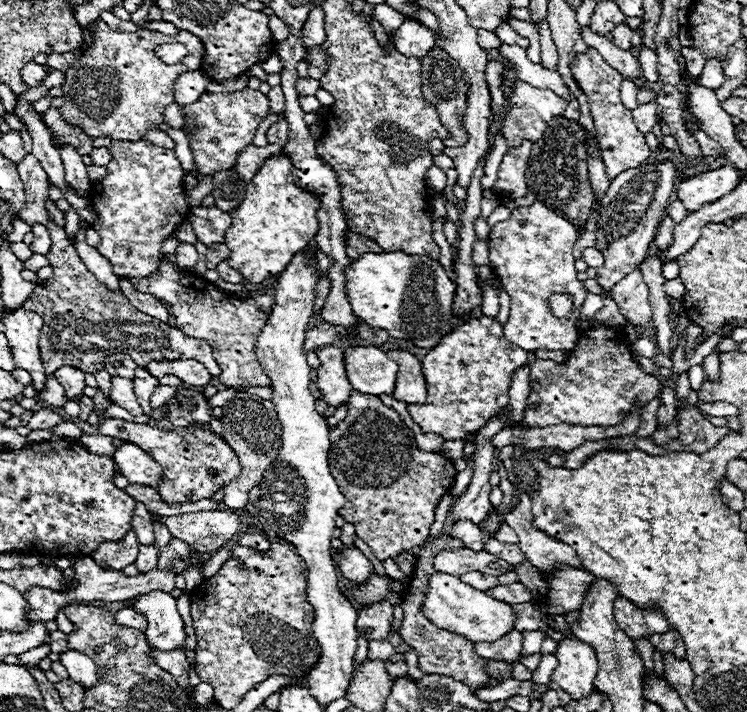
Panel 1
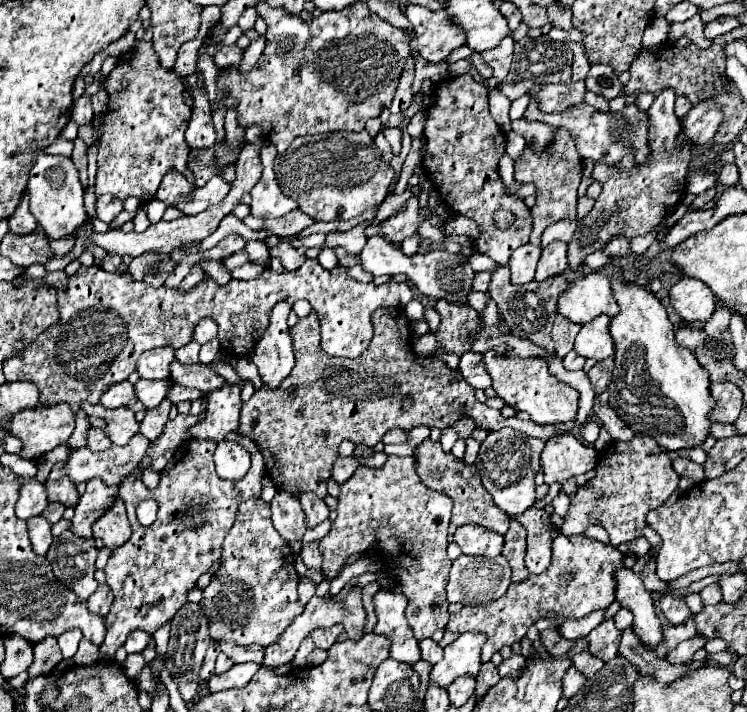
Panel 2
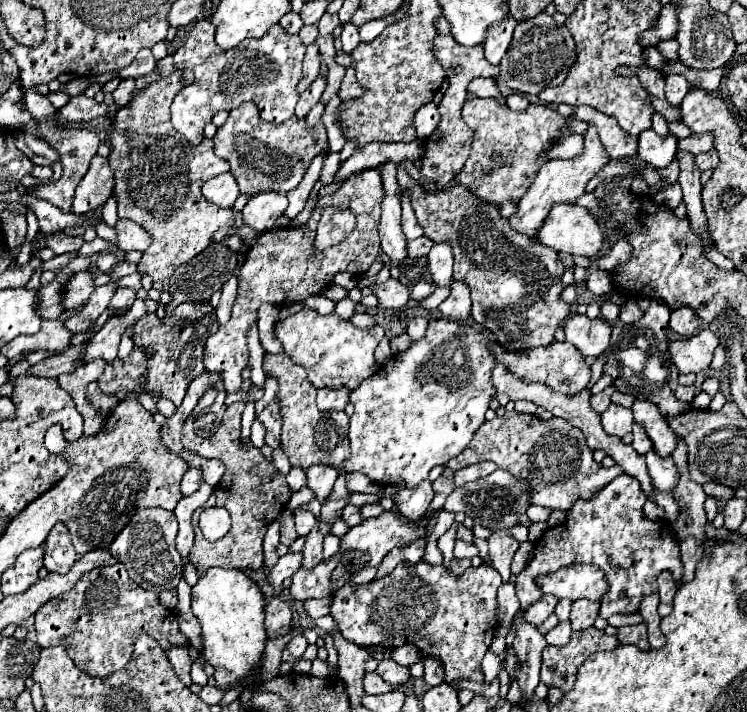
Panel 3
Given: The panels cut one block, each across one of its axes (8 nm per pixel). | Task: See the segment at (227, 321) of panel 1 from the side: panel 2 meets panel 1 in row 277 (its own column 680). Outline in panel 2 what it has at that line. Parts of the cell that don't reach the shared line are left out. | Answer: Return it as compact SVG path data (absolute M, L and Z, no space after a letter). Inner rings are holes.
M664 88L660 96L648 110L650 130L648 140L652 142L652 160L638 166L632 162L632 156L622 158L618 166L594 166L594 180L602 184L602 194L596 198L594 208L568 244L568 262L572 270L580 270L584 266L584 256L598 252L612 236L624 234L626 238L634 238L640 234L648 234L666 214L670 214L680 198L686 194L686 172L690 162L690 146L678 146L676 134L680 132L680 120L674 114L674 90Z

